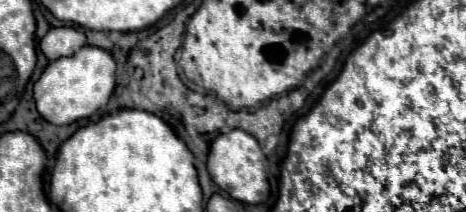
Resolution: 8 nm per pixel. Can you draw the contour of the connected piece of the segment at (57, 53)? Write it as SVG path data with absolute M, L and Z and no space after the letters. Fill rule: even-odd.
M53 27L41 39L41 51L49 61L55 61L65 55L73 55L83 45L87 45L85 35L73 27Z

